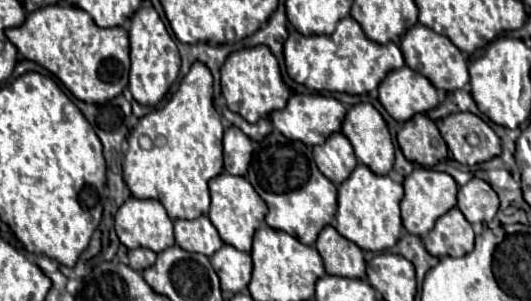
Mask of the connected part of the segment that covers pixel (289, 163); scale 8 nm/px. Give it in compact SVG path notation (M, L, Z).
M273 130L269 136L255 144L247 180L269 208L265 222L271 228L293 234L303 244L315 244L319 230L331 224L335 216L337 188L329 178L319 172L311 148L303 142L285 138L277 130Z

